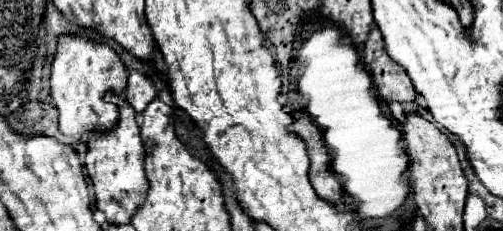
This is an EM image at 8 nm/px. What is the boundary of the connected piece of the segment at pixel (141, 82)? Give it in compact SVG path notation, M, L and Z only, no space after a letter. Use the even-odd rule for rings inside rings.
M133 70L129 72L129 82L127 82L127 88L125 88L125 100L133 106L135 112L143 112L143 108L155 98L155 84L153 80L139 72L139 70Z

